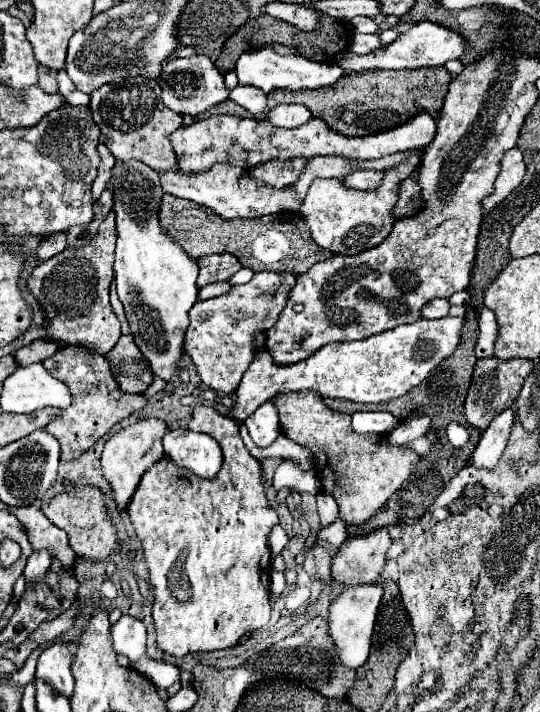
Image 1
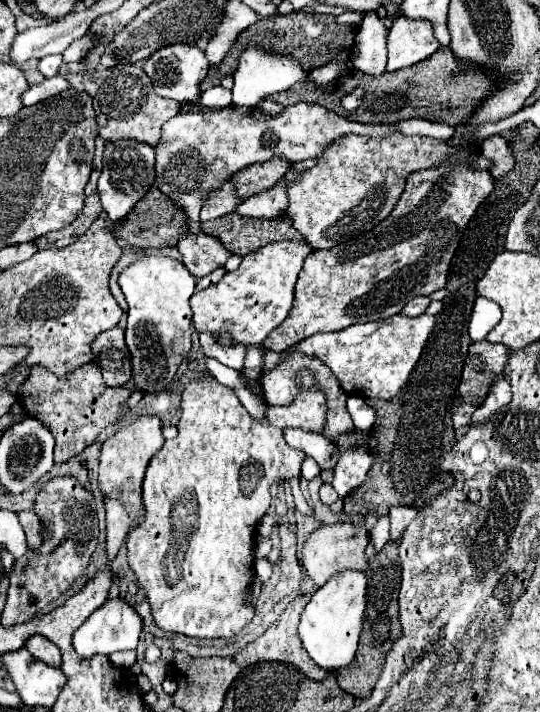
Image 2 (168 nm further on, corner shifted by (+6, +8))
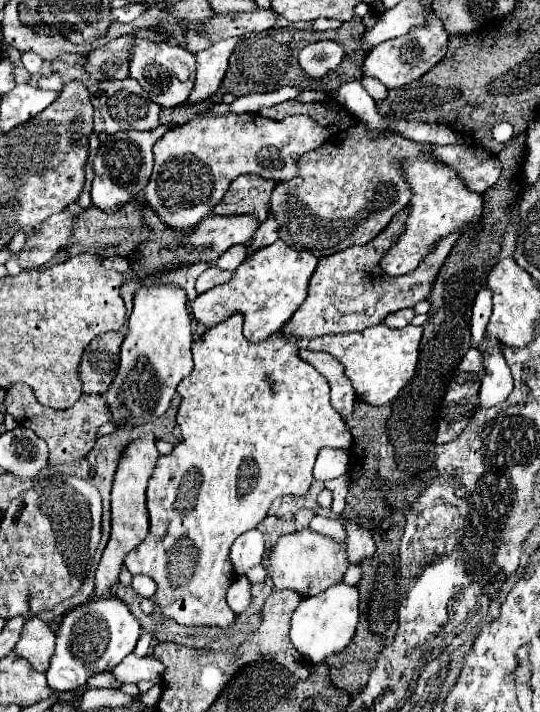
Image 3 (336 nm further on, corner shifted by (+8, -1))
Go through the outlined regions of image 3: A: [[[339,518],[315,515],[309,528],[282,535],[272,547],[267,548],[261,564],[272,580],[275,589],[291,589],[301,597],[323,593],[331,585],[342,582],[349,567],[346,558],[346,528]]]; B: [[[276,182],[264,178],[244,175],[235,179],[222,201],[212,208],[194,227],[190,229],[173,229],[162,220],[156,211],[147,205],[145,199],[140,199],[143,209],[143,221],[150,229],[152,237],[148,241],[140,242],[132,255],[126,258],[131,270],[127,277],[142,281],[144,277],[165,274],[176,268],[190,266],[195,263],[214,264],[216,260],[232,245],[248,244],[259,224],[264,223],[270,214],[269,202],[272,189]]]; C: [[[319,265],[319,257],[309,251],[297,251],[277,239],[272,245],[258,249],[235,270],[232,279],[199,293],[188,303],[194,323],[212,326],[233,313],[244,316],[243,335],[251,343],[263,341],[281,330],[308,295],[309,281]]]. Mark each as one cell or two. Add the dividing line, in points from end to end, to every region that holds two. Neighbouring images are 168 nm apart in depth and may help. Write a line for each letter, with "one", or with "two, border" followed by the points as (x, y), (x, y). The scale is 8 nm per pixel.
A: two, border (309, 527), (311, 530), (344, 542)
B: two, border (210, 212), (220, 215), (253, 215), (258, 224)
C: one

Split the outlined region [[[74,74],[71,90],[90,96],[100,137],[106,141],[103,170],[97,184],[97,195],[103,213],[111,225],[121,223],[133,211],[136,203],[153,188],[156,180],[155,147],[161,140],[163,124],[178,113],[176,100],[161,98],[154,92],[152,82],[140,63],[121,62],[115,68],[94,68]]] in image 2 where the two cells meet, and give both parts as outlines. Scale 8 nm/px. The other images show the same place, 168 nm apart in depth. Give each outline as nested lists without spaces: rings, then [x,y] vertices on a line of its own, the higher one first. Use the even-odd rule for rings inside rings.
[[[121,62],[115,68],[94,68],[93,71],[87,69],[82,70],[84,74],[74,74],[72,82],[70,82],[71,90],[82,91],[87,96],[90,96],[93,101],[93,108],[98,124],[98,132],[100,137],[108,142],[115,142],[115,140],[135,140],[138,143],[144,143],[150,147],[157,147],[161,140],[161,129],[163,124],[178,113],[180,113],[180,106],[176,100],[170,98],[161,98],[154,92],[152,82],[144,69],[141,68],[140,63],[129,65],[127,62]]]
[[[127,139],[106,143],[97,195],[102,203],[103,213],[111,225],[116,226],[130,215],[136,203],[154,187],[155,180],[155,147]]]

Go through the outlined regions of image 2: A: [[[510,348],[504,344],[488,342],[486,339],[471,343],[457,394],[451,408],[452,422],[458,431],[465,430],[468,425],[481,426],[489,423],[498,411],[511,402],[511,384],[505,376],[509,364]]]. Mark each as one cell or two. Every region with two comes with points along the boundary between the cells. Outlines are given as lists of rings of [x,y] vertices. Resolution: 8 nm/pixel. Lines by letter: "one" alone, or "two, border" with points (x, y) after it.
A: two, border (504, 375), (502, 374), (496, 378), (490, 385), (485, 399), (470, 416), (471, 424)

